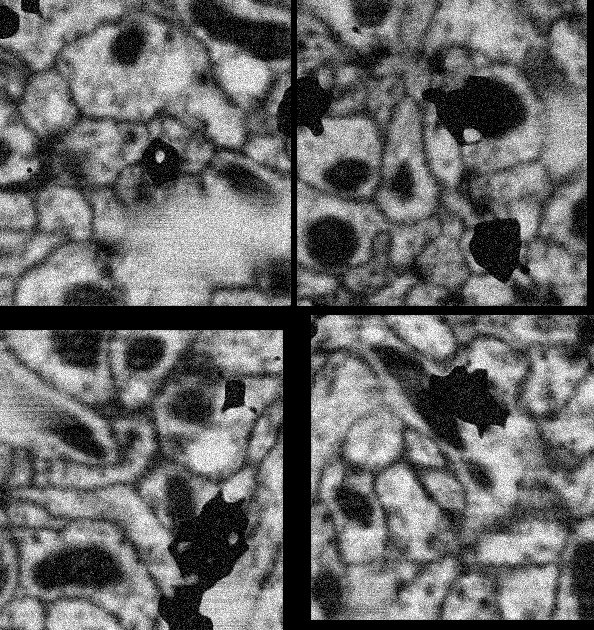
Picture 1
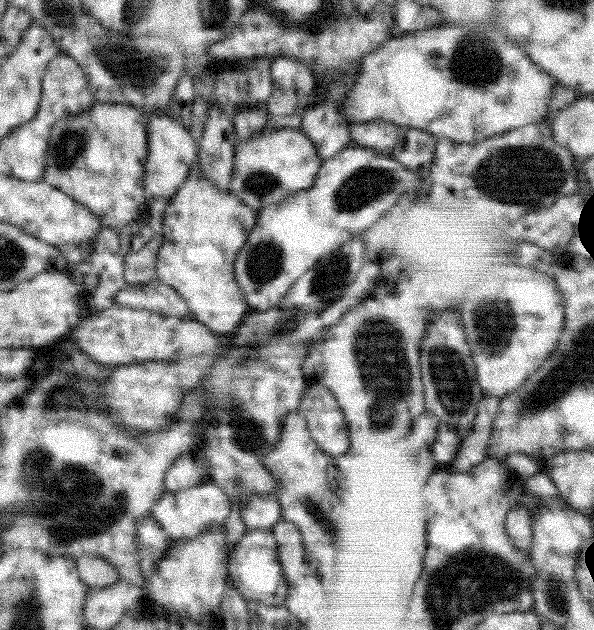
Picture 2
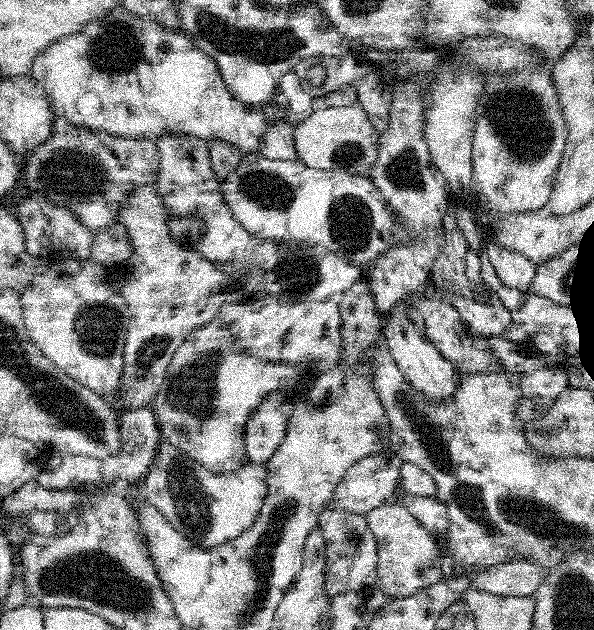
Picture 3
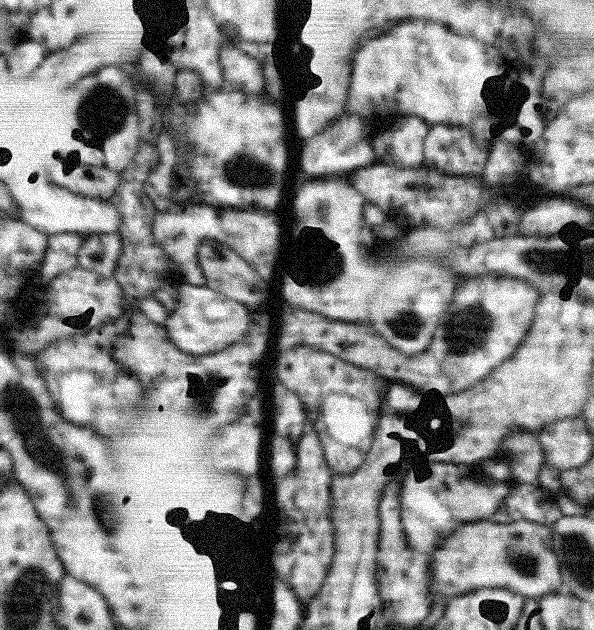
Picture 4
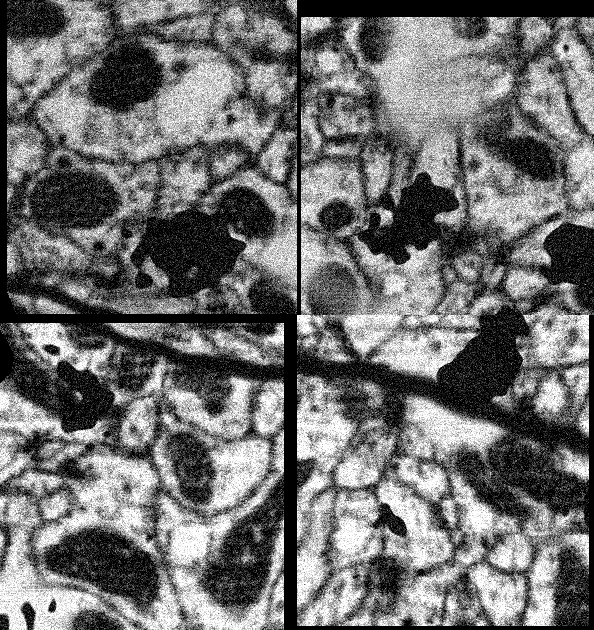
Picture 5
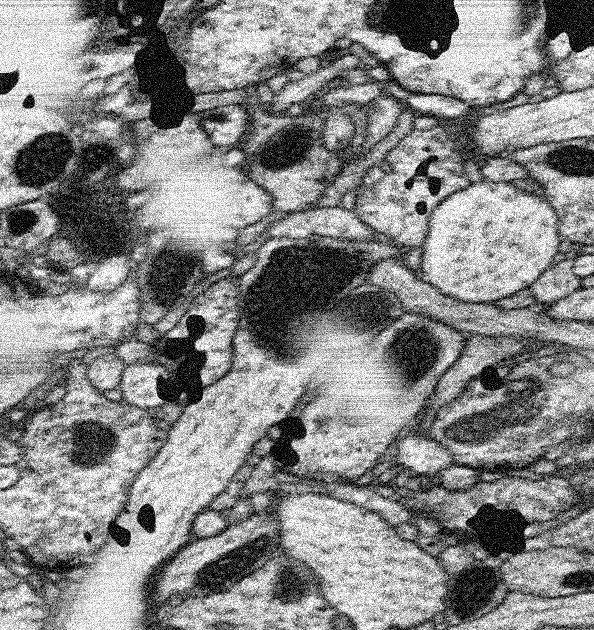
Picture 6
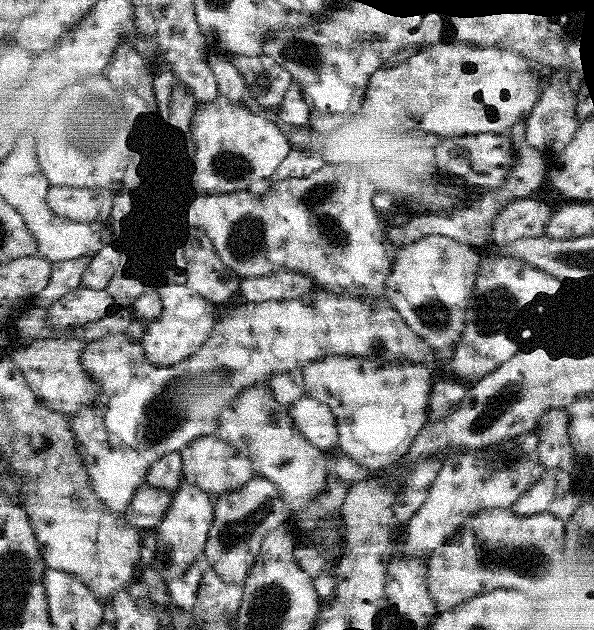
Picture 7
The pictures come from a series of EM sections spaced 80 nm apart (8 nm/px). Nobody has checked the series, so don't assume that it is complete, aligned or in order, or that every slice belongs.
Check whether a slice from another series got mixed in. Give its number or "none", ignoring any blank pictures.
6

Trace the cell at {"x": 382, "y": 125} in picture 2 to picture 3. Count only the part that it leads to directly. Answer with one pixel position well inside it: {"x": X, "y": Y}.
{"x": 225, "y": 158}

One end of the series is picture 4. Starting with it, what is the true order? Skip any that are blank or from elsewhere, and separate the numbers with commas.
4, 7, 1, 3, 5, 2

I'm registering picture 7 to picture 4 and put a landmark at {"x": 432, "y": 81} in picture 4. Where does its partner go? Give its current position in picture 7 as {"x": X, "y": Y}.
{"x": 450, "y": 96}

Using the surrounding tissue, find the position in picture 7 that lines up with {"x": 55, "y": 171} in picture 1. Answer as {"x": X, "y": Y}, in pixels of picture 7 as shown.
{"x": 543, "y": 186}

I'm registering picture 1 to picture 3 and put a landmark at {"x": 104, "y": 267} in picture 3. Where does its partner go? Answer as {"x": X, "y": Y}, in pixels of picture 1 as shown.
{"x": 97, "y": 249}

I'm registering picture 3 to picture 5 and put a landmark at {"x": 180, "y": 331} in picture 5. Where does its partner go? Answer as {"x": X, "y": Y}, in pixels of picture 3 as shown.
{"x": 203, "y": 312}

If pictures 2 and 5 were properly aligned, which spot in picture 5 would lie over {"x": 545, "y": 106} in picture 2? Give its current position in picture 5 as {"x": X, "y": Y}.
{"x": 45, "y": 130}

